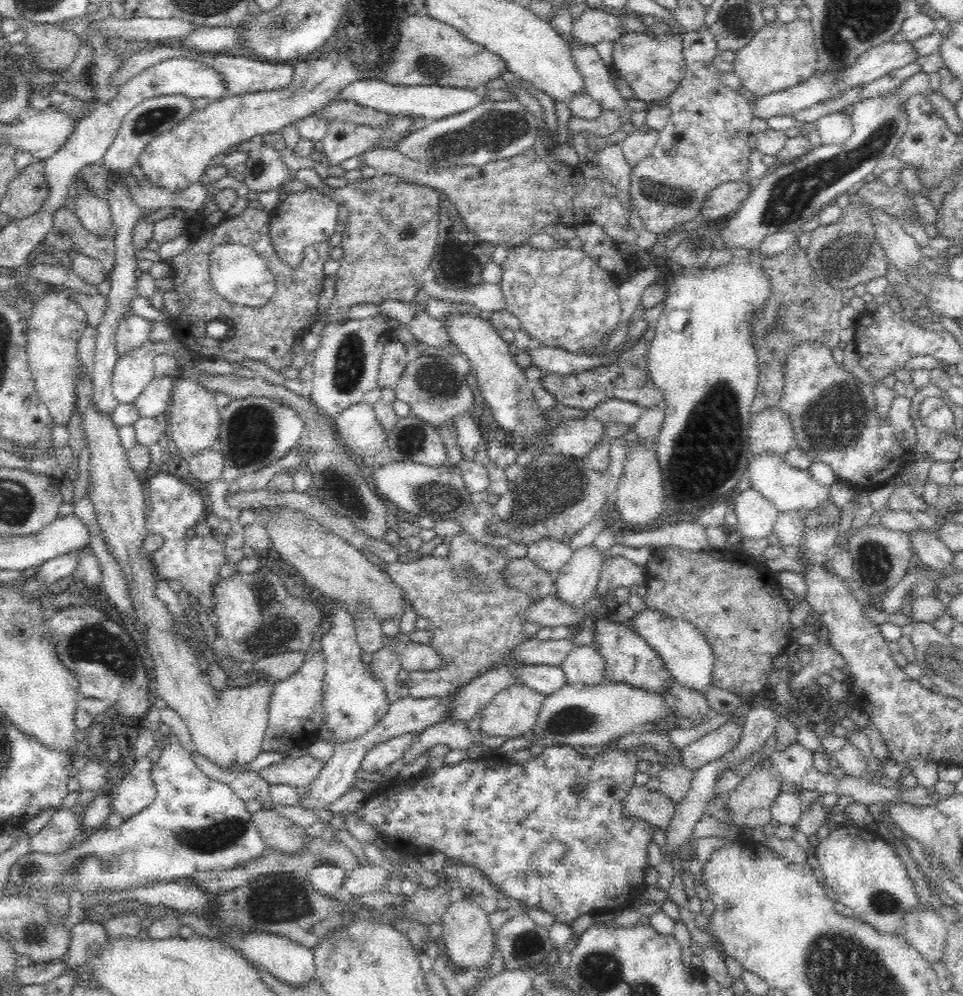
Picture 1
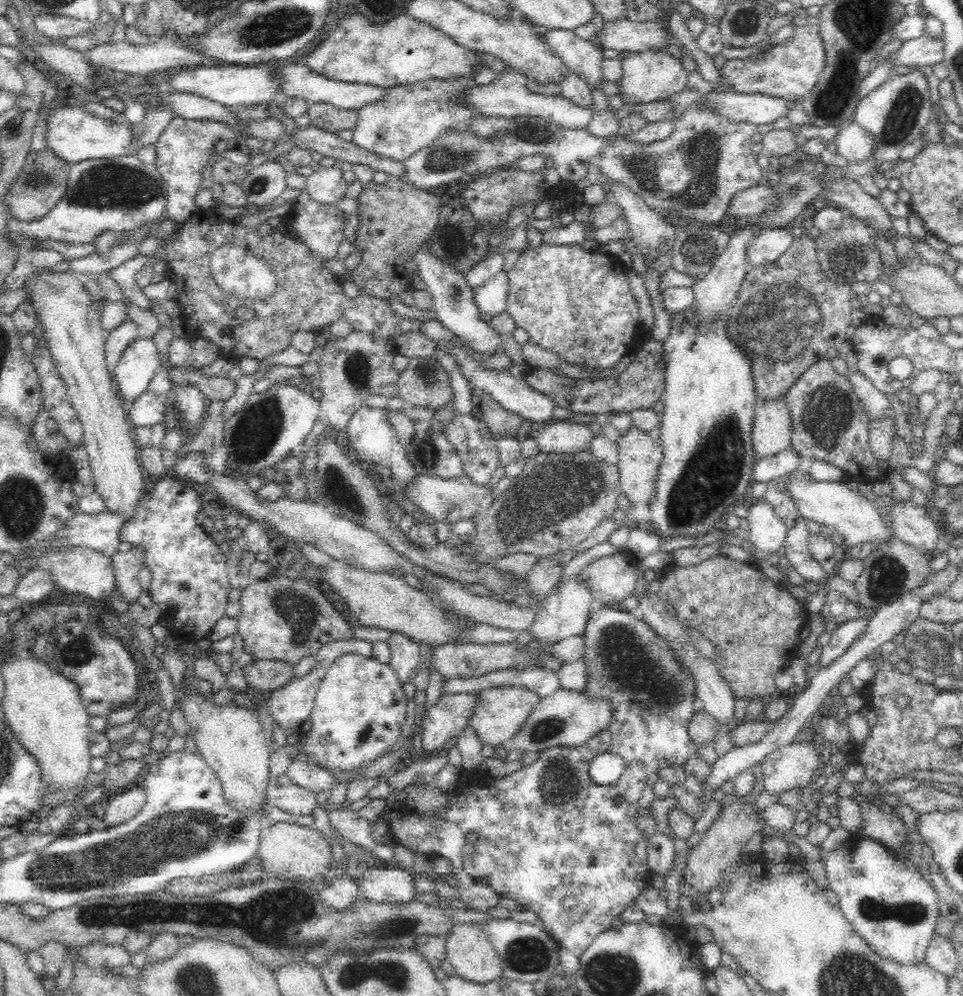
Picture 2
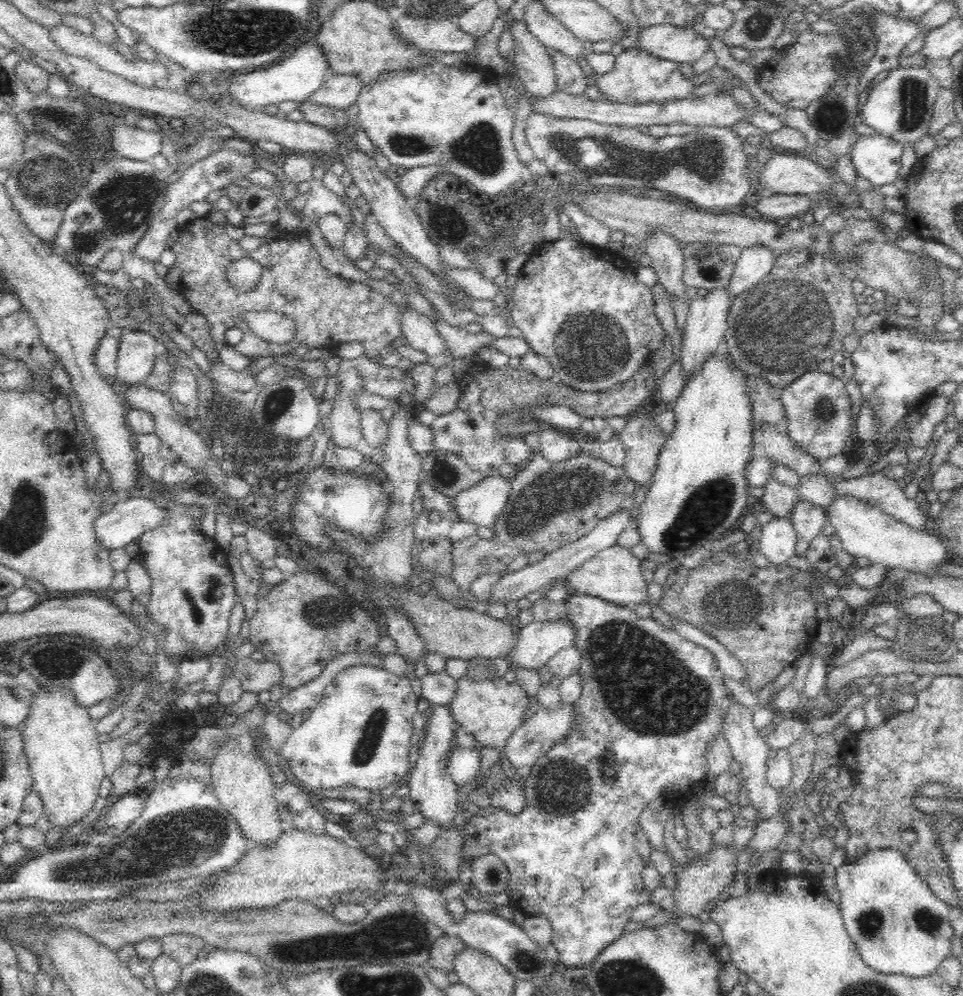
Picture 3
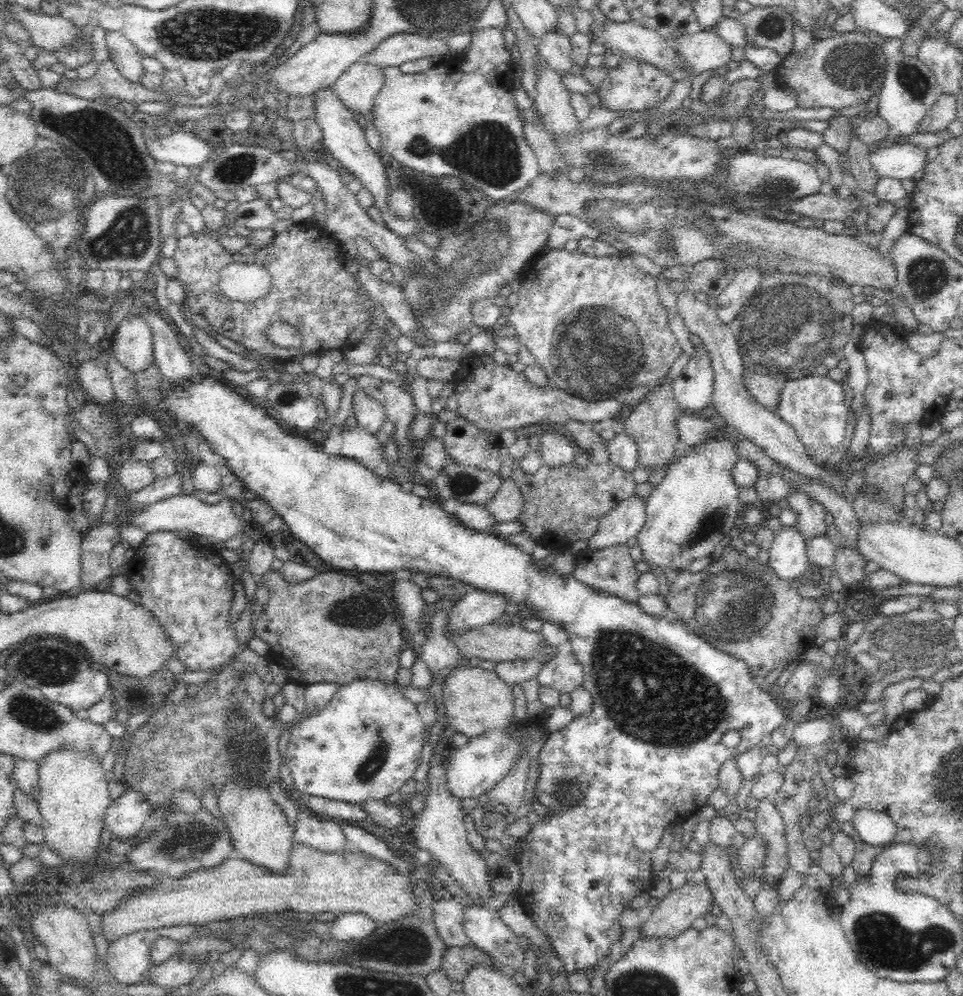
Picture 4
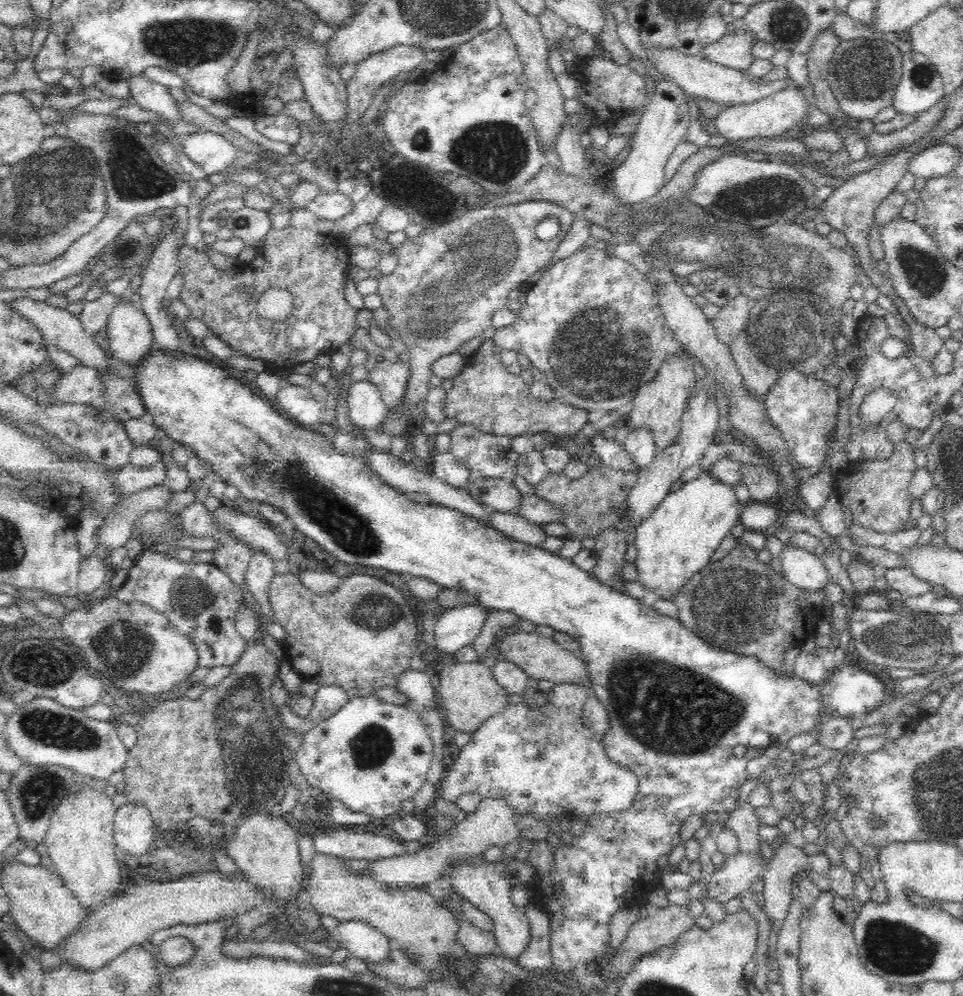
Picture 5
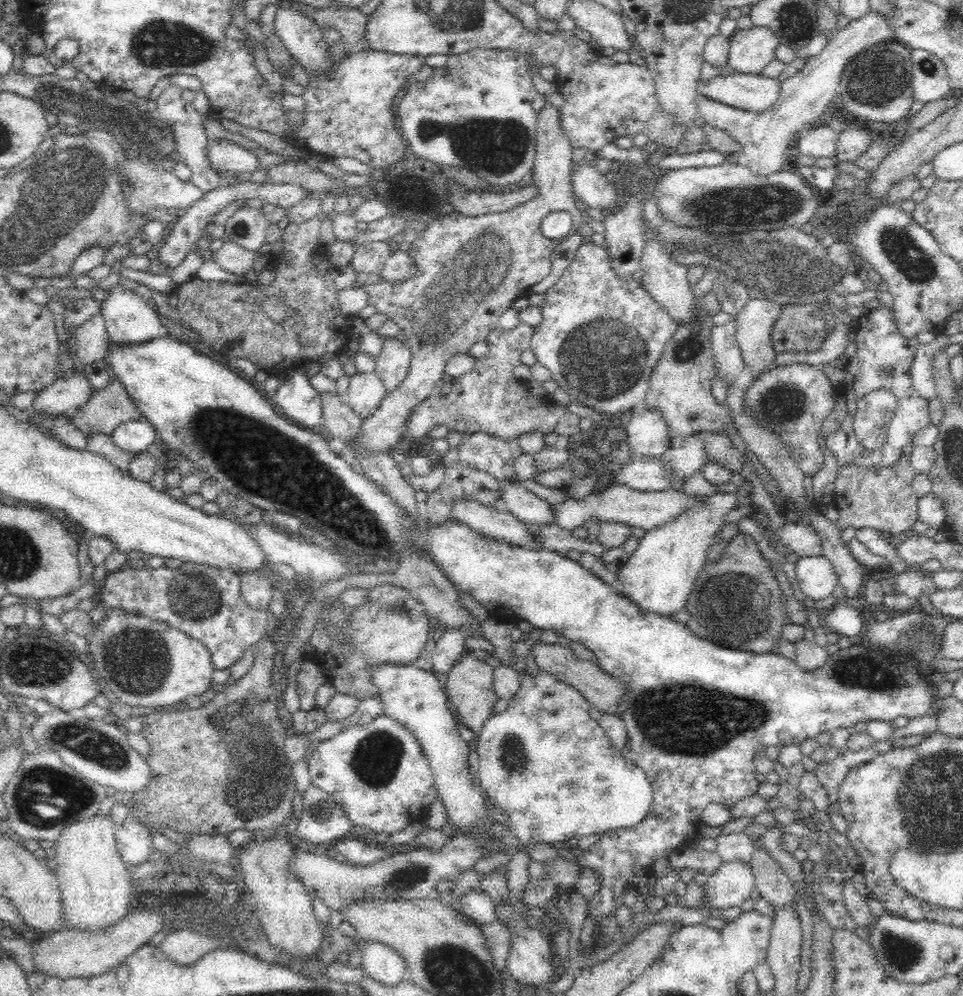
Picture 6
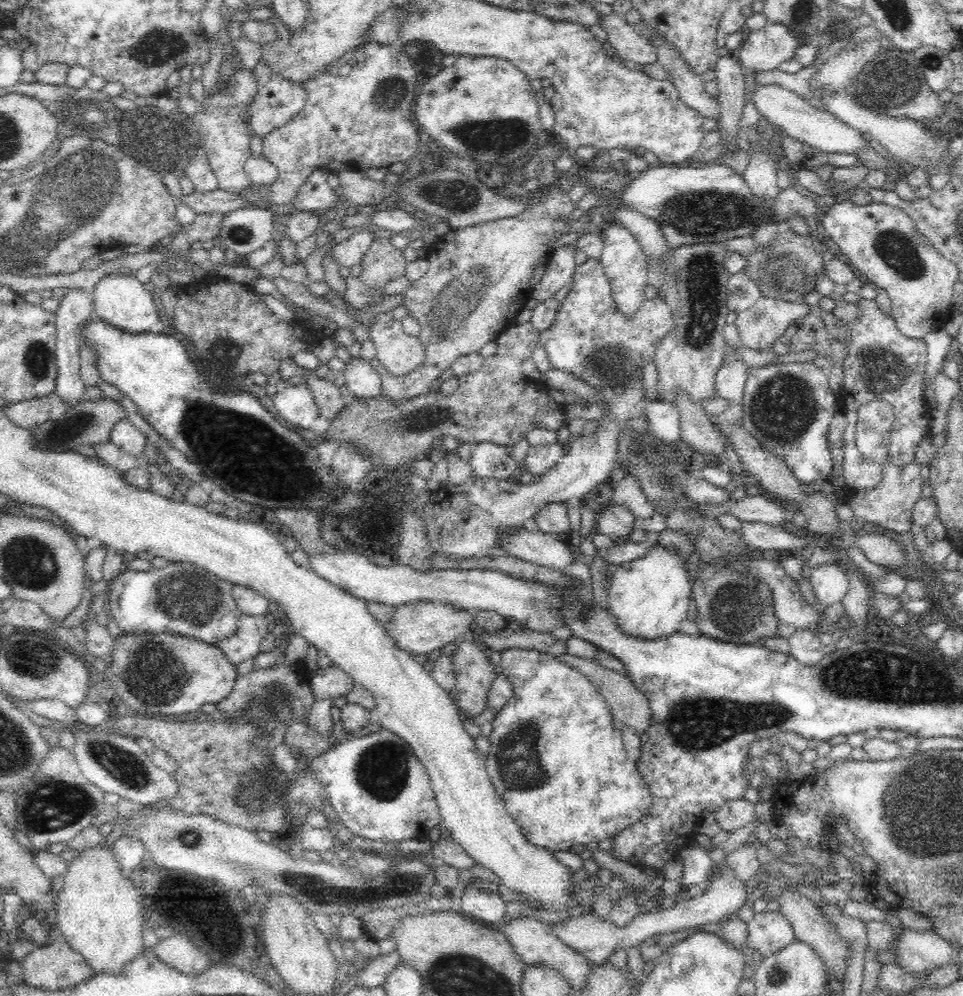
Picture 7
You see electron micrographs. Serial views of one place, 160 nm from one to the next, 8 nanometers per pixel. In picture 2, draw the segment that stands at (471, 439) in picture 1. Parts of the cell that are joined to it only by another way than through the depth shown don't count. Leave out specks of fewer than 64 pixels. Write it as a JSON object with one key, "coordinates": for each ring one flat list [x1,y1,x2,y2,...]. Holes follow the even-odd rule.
{"coordinates":[[437,348,433,351,433,354,440,359,440,363,444,365,444,369,448,371,450,375,450,385,454,389,454,398,452,398,453,410,457,414,471,414,473,410,473,404,471,401,471,392,473,389,465,381,464,376,460,372,460,369,455,365,455,360,444,354]]}

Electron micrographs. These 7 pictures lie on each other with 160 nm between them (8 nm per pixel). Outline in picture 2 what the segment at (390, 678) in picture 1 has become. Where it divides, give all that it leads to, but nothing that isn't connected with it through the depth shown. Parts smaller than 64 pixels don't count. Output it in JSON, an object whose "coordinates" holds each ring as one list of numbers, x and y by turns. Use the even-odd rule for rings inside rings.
{"coordinates":[[392,632,387,643,390,650,388,666,396,673,396,679,406,684,415,675,422,660,419,645,399,632]]}

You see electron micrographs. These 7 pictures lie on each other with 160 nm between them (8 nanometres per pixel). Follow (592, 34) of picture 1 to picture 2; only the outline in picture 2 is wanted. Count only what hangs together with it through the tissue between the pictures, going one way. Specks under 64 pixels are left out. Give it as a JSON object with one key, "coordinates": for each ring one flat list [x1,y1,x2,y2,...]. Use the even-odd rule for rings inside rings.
{"coordinates":[[628,18,611,21,603,20,600,30,592,38,598,38,602,48,624,51,643,51,644,49,666,50,668,31,656,20,644,22]]}

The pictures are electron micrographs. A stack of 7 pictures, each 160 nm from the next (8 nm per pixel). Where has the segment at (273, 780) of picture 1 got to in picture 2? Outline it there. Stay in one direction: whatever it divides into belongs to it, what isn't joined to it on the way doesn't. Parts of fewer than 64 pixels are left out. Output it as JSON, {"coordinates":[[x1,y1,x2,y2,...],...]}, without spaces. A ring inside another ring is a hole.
{"coordinates":[[298,759,292,761,283,774,294,784,311,791,313,794,329,791,338,782,332,772,318,766,318,764,309,764]]}

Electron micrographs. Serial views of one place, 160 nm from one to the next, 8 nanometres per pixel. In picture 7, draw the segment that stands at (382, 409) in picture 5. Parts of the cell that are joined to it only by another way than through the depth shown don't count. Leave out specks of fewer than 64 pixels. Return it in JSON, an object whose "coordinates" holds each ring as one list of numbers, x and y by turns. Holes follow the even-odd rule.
{"coordinates":[[361,356,350,358,350,361,346,362,343,376,345,386,356,399,368,399,380,395,380,374,372,368,371,361,366,361]]}

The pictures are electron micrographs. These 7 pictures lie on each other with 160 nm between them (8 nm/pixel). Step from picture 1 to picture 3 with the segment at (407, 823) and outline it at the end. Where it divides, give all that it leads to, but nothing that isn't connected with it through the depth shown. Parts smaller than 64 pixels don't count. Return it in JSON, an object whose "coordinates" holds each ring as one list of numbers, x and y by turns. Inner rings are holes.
{"coordinates":[[575,591,573,592,572,596,568,598,562,605,560,605,560,609,563,612,568,613,568,617,570,617,570,621,572,621,572,624,574,625,574,631,576,631,576,638,574,640,574,645,579,648,579,652,581,653,581,665,579,666,579,672,581,673,581,678,583,681,583,690,580,698,578,698,578,702,575,704,577,707,577,710,579,711,579,714,581,714,581,718,577,721,576,731,568,736,568,740,565,742,560,742,559,744,556,744,550,751,548,751,544,756,541,756,536,762,531,766,530,769,526,770,526,781,524,782,524,808,520,810,520,812,506,812,506,810,494,810,492,814,488,814,488,816,478,816,474,813,472,817,470,817,466,822,464,822,463,829,461,832,463,832,463,839,460,843,460,858,466,862,466,860,470,860,470,858,477,859,479,856,484,856,485,854,495,854,503,863,504,866,508,869,509,872,509,879,508,879,508,888,507,888,507,894,509,895,509,902,511,908,518,908,521,912,525,914,525,916,540,916,545,917,548,919,548,922,550,922,550,926,552,926,552,945,556,947,556,951,558,951,559,955,559,961,562,965,564,965,566,968,572,968,572,967,584,967,588,963,591,963,598,954,608,944,612,944,614,940,617,940,617,937,619,937,624,931,626,922,628,922,630,918,630,914,632,914,632,911,637,907,640,906,640,904,644,904,644,902,651,902,650,900,650,891,651,889,646,887,644,885,644,881,642,880,642,870,648,866,648,861,650,858,650,854,653,850,652,846,650,846,650,843,647,841,646,836,644,836,644,833,641,831,640,825,638,824,638,816,640,816,640,812,644,810,644,806,650,802,650,800,654,800,656,796,663,796,665,797,667,795,676,796,676,797,684,797,688,799,691,795,693,795,694,792,700,792,703,789,705,789,704,782,706,781,706,774,707,772,707,762,705,757,705,751,706,748,710,748,711,744,714,742,714,739,716,736,722,736,722,718,724,718,724,714,726,714,726,708,732,704,732,702,736,702,734,700,734,696,726,688,724,685,724,674,718,667,718,663,716,659,714,658,714,655,704,647,692,642,688,641,687,639,684,639,680,637,680,635,673,629,673,628,666,628,664,625,660,624,656,619,653,617,650,618,640,618,636,613,635,609,631,607,623,607,620,605,612,604,611,602,606,602,605,600,602,600,601,598,594,597,594,596,584,596,583,594,577,594],[606,758,612,758,616,759,618,761,618,767,620,767,620,770,618,770,618,774,614,776,614,778,605,778,601,772,599,772,599,766,601,765,602,761,605,761]]}

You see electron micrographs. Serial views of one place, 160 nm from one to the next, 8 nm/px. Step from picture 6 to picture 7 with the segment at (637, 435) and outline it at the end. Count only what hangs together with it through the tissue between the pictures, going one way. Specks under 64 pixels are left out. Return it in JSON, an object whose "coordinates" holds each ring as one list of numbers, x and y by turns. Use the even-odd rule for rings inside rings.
{"coordinates":[[656,400,645,409,650,430,662,442,674,442,680,439,681,418,672,402]]}

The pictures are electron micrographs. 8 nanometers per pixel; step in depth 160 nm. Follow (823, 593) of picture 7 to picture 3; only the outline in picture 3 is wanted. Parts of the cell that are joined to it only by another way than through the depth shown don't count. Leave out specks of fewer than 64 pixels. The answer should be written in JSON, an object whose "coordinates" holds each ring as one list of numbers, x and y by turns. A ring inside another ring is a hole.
{"coordinates":[[772,518,761,526,761,534,756,548,766,556,772,565,787,563,795,554,796,535,791,520]]}

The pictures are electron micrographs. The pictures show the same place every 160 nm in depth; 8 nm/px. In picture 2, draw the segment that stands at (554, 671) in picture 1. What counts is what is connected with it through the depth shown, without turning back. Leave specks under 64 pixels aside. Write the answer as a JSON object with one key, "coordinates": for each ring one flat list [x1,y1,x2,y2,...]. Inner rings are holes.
{"coordinates":[[529,665,524,670,504,668,472,676,470,678,444,678,442,696,448,694,464,694,468,692,480,692,487,689,502,686,518,686,534,692,540,699,548,698,561,690,559,679,556,673,545,667]]}

